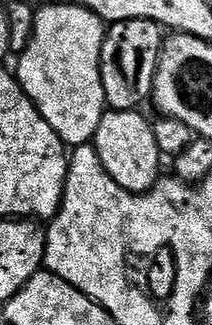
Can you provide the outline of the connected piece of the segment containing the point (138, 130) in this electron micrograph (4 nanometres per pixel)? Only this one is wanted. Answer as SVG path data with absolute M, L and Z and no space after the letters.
M107 110L100 121L100 129L96 129L92 144L94 152L100 157L104 169L108 173L108 177L112 177L112 181L116 181L116 185L137 195L142 195L145 191L153 189L154 184L160 178L158 170L164 163L164 156L156 145L154 124L149 118L146 120L142 114L141 110Z

